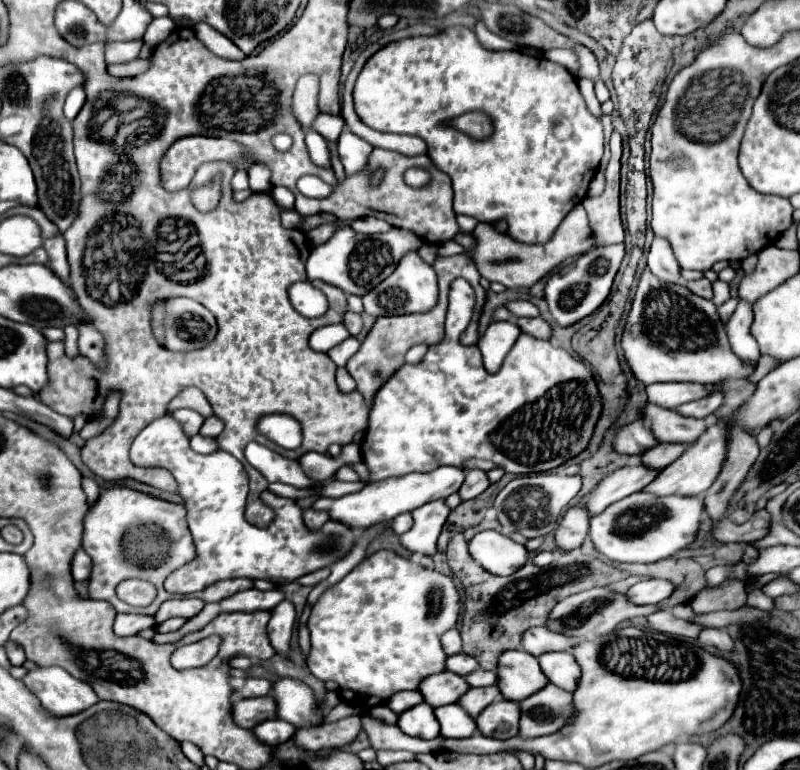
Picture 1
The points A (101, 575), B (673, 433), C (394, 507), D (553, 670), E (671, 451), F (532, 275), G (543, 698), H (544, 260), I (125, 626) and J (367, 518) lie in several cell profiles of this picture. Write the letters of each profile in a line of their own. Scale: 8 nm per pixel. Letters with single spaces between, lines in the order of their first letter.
A
B
C J
D
E
F H
G
I

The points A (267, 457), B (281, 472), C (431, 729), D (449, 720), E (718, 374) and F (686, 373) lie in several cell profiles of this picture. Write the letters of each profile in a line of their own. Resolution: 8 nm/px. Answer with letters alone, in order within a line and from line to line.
A B
C
D
E F

